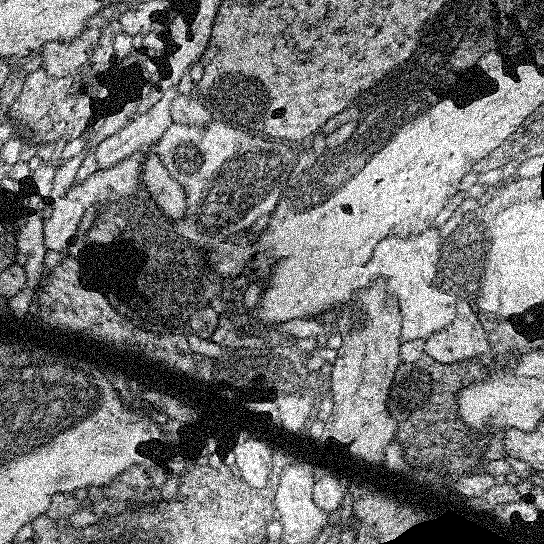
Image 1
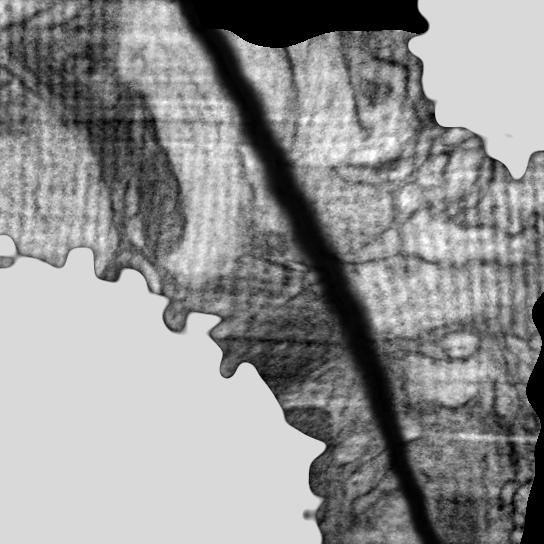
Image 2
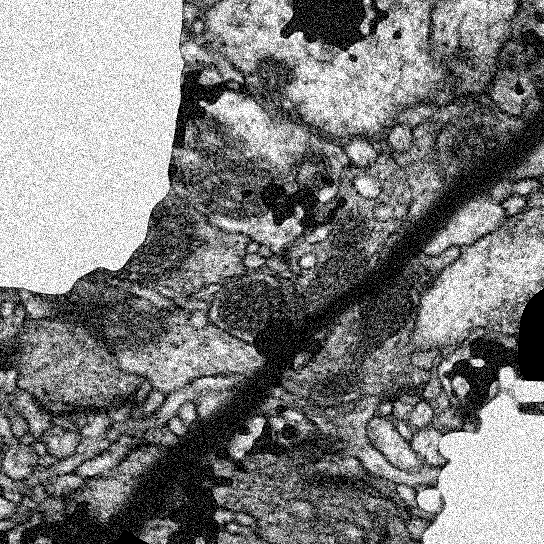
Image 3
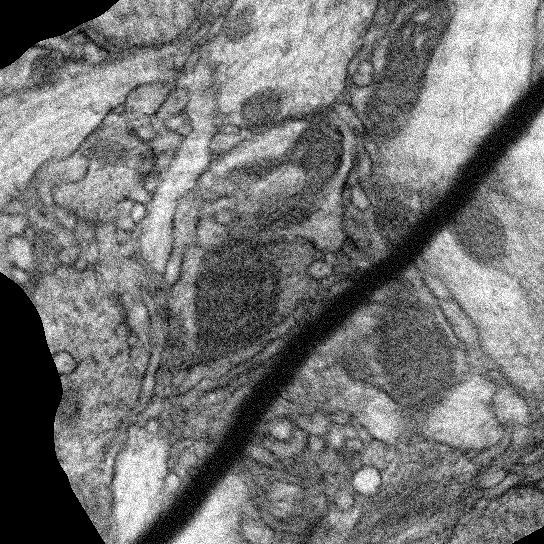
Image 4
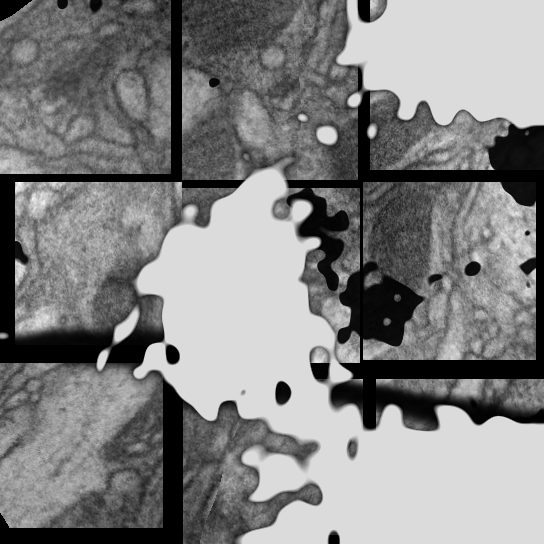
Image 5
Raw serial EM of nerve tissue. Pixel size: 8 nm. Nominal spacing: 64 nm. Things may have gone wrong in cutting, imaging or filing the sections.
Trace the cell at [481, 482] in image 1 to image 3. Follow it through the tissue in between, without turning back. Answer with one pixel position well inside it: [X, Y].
[423, 415]

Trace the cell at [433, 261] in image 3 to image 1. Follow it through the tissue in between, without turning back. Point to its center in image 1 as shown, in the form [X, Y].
[468, 338]

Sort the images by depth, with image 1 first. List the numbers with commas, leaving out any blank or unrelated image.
1, 2, 4, 5, 3

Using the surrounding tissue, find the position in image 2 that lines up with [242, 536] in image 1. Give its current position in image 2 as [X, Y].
[481, 451]

